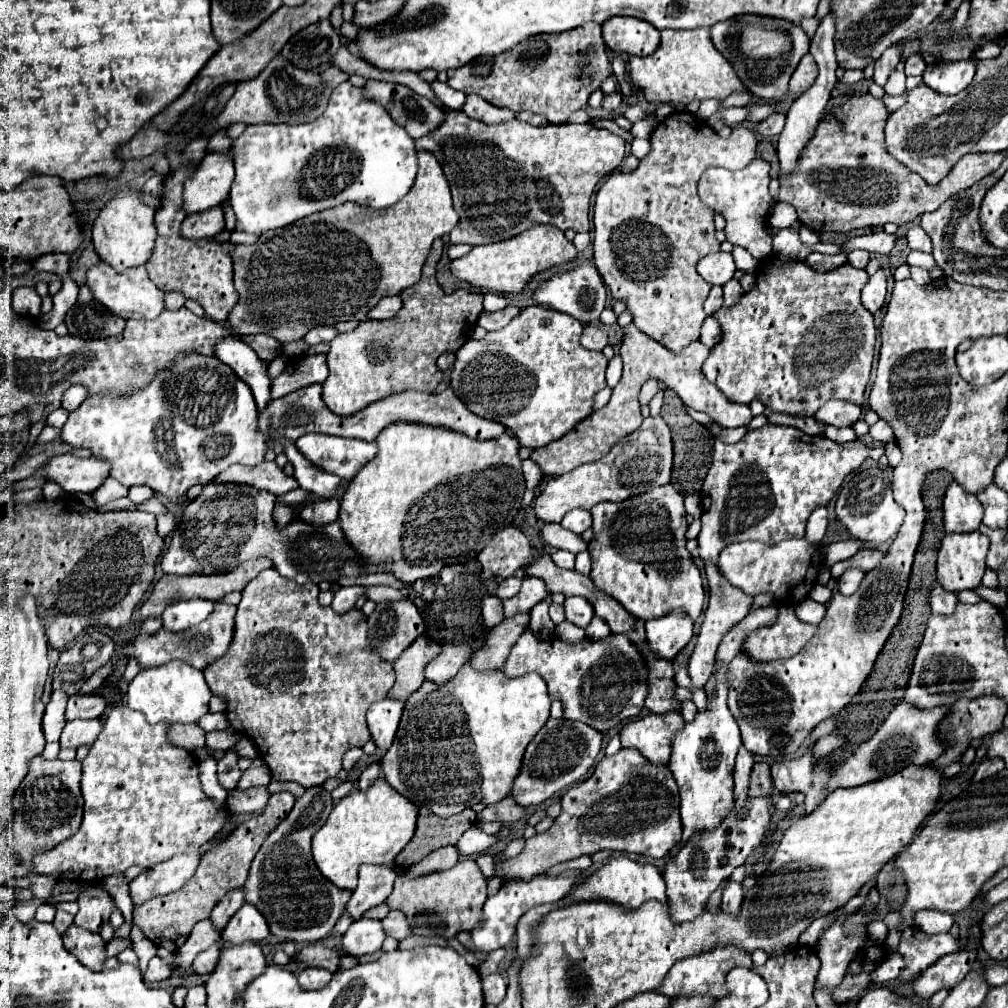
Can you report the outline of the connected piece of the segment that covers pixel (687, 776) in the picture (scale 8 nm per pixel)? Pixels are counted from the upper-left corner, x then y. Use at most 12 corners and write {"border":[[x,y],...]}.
{"border":[[726,697],[674,737],[670,771],[684,835],[712,831],[734,807],[742,745]]}

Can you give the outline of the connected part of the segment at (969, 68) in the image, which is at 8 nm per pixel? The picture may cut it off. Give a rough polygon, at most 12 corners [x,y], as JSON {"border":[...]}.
{"border":[[974,61],[926,67],[922,79],[940,93],[960,93],[972,83]]}

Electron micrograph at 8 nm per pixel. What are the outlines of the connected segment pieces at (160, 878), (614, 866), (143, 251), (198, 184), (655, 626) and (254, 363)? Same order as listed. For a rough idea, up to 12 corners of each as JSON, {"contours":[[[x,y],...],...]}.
{"contours":[[[200,849],[176,855],[132,879],[134,907],[178,891],[194,875]],[[610,859],[564,897],[638,909],[666,901],[654,865]],[[118,193],[92,227],[94,251],[116,273],[144,265],[154,209]],[[208,153],[184,183],[184,209],[222,205],[234,181],[230,153]],[[686,613],[646,621],[650,649],[664,659],[690,641]],[[238,337],[216,345],[220,361],[250,385],[260,411],[272,401],[260,357]]]}

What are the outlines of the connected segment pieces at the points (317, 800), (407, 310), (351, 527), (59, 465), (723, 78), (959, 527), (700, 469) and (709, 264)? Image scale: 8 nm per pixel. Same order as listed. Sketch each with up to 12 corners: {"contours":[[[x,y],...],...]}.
{"contours":[[[308,789],[244,883],[278,941],[328,937],[352,897],[318,879],[312,833],[330,791]],[[436,239],[392,319],[330,343],[322,397],[350,417],[436,391],[470,339],[482,293],[442,291]],[[392,423],[338,521],[404,585],[522,507],[520,443]],[[52,457],[46,477],[66,493],[94,493],[110,477],[98,457]],[[710,29],[662,31],[630,57],[650,103],[724,101],[742,93]],[[950,483],[942,509],[946,533],[976,531],[984,507]],[[672,389],[660,415],[674,441],[670,483],[700,493],[712,463],[712,433]],[[732,253],[706,255],[698,273],[724,285],[736,271]]]}

